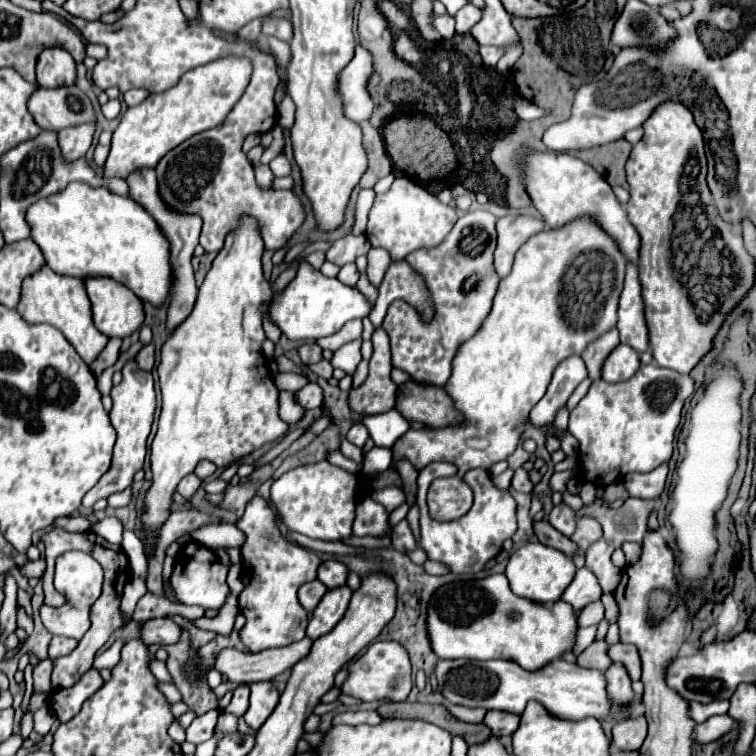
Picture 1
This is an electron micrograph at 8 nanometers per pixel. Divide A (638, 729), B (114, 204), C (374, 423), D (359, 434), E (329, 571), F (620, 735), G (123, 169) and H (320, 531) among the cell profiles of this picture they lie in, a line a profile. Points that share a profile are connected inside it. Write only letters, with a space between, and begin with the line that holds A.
A F
B
C
D
E
G
H

